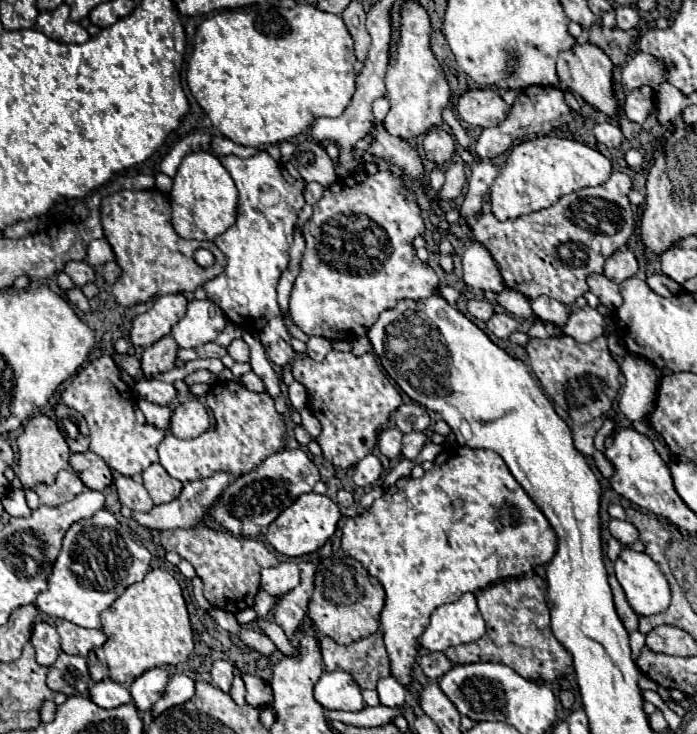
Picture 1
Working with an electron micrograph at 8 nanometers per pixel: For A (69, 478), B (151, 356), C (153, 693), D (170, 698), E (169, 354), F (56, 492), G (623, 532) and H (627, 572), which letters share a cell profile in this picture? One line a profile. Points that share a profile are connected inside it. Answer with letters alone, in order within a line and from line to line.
A F
B E
C
D
G
H

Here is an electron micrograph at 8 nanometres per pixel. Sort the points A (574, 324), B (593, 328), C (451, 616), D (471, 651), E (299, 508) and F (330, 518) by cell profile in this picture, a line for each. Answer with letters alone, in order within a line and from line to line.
A B
C
D
E F

